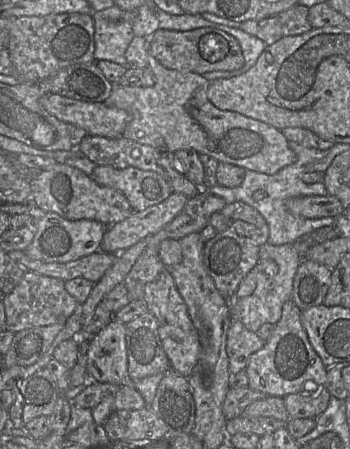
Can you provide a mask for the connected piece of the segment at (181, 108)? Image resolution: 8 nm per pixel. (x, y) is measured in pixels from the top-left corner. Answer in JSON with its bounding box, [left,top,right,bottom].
[104,54,296,175]

